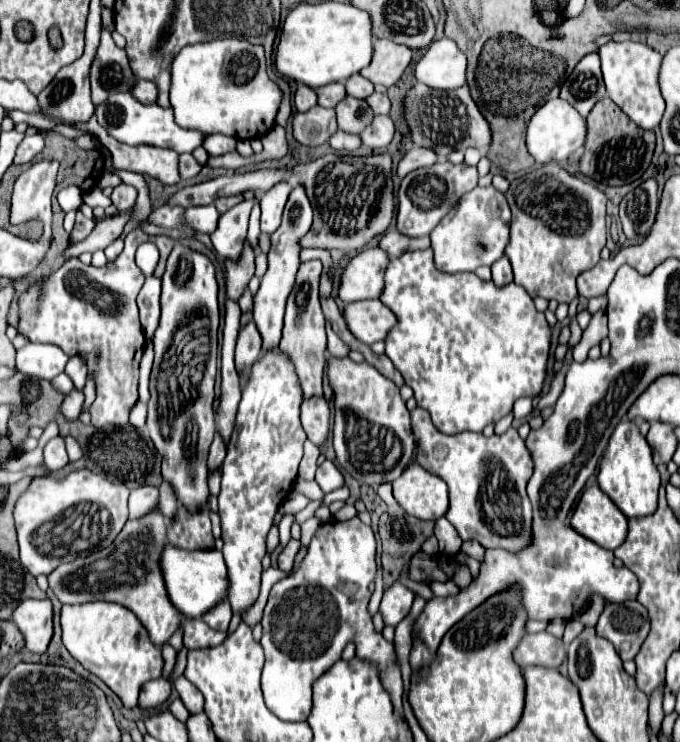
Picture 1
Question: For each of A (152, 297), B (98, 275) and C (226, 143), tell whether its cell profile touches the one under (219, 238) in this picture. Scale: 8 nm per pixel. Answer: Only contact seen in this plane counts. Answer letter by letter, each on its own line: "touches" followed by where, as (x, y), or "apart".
A: apart
B: apart
C: apart

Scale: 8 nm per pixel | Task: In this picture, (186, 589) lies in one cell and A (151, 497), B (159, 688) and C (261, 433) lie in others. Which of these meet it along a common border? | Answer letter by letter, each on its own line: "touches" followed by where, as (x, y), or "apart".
A: apart
B: apart
C: touches (226, 572)

